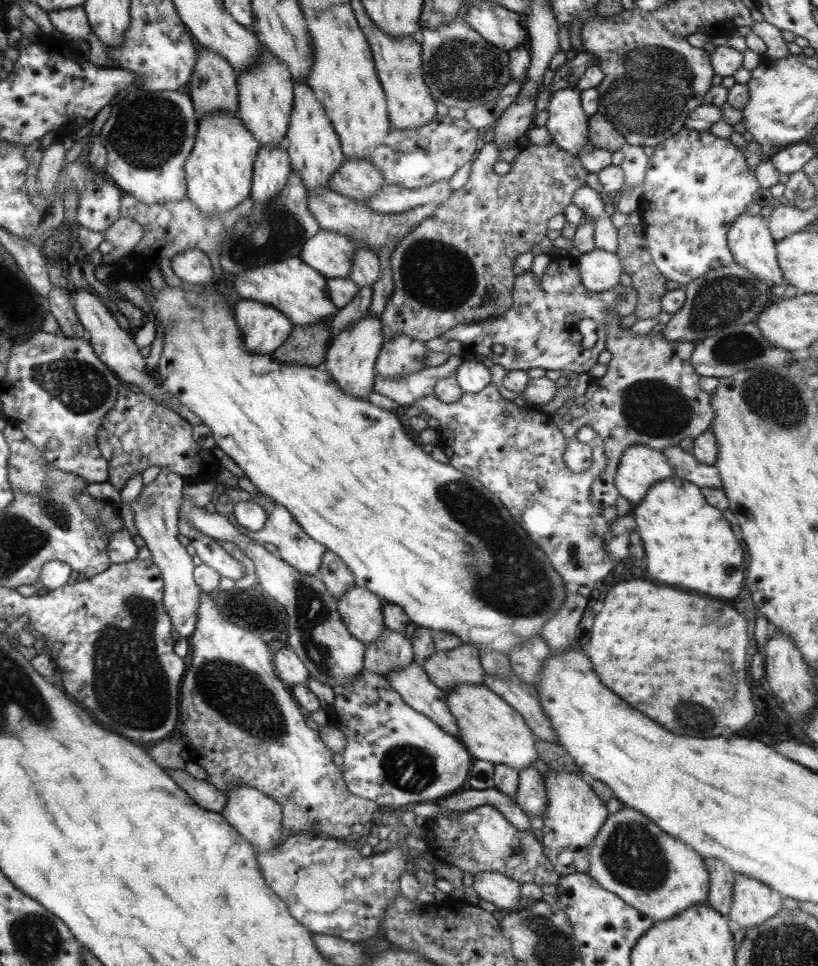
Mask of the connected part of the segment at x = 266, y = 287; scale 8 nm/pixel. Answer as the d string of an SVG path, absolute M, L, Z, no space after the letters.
M300 257L270 262L264 267L243 271L234 277L234 289L241 299L260 302L286 315L292 326L312 326L316 322L332 322L338 312L328 296L326 278L313 270Z

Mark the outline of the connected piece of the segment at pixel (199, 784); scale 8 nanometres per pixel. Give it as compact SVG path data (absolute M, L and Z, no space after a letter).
M183 770L168 771L174 783L198 806L212 813L222 813L227 803L227 796L205 780L197 780Z

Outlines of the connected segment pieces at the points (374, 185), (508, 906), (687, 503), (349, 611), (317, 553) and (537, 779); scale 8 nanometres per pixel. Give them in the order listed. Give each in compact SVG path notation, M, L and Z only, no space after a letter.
M364 158L345 159L331 178L330 190L355 201L368 200L385 182L383 172Z
M480 872L474 876L474 889L479 898L492 902L498 909L514 910L523 897L521 885L498 872Z
M675 475L655 482L655 485L647 490L643 501L635 504L632 514L636 519L636 530L644 540L648 574L654 580L664 582L668 586L698 590L714 598L736 598L738 592L744 588L744 576L746 576L744 544L730 530L731 526L728 520L724 520L722 512L714 510L714 506L704 498L702 489L693 482Z
M352 586L339 598L338 612L348 632L365 645L376 642L385 629L385 601L363 586Z
M220 485L219 490L216 495L227 494L230 500L226 504L216 503L215 508L218 513L226 518L229 518L230 522L234 522L236 526L236 517L234 512L234 505L238 502L252 501L259 504L267 514L267 519L262 530L258 532L246 531L245 535L248 538L254 539L258 543L270 542L278 549L279 557L286 562L286 564L293 566L298 572L302 574L309 574L310 576L318 575L319 568L321 565L321 560L323 555L326 553L326 547L324 547L319 542L310 538L306 532L302 530L302 527L298 522L294 520L294 517L288 512L288 509L284 506L280 506L272 498L268 497L266 494L261 493L261 495L253 495L240 489L226 489L224 485Z
M533 767L519 771L518 792L515 798L520 809L530 819L544 815L547 806L547 792L544 788L543 776Z

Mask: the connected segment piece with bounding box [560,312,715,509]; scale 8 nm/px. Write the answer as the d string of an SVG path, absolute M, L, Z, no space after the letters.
M608 314L606 319L606 350L612 353L612 360L607 364L606 374L602 378L593 378L585 392L585 402L582 405L587 413L580 418L562 423L561 430L565 436L570 436L568 430L574 426L591 426L604 441L606 456L608 457L606 470L596 477L591 486L591 503L603 509L614 506L621 497L615 485L619 462L623 451L628 446L644 445L652 450L664 451L671 446L679 446L684 438L698 438L703 432L712 427L714 421L714 407L711 405L712 395L702 390L699 385L701 379L691 363L692 353L697 343L668 342L661 332L648 334L632 334L630 329L620 328L622 317Z

